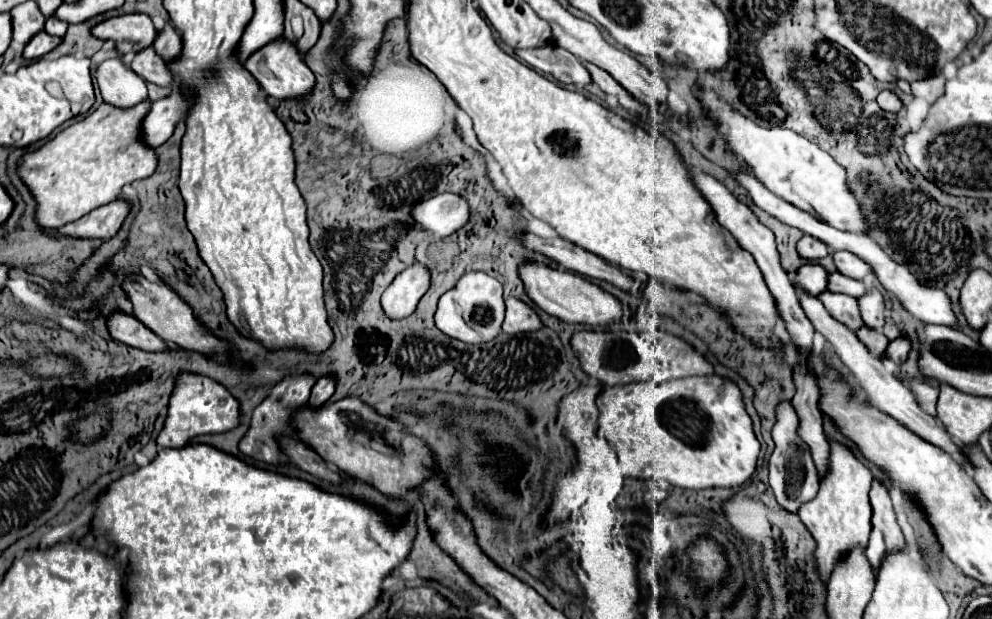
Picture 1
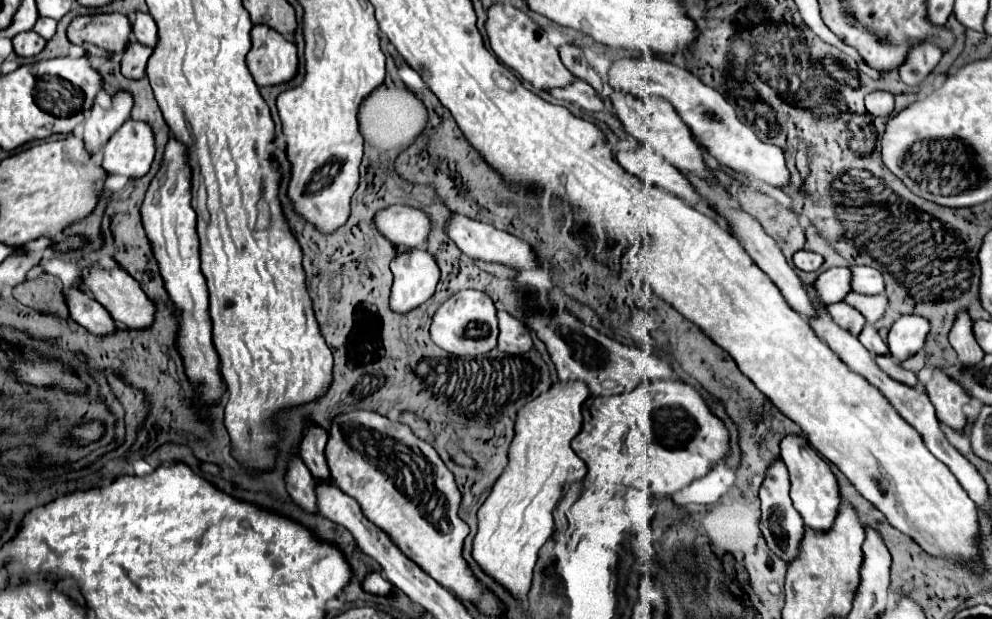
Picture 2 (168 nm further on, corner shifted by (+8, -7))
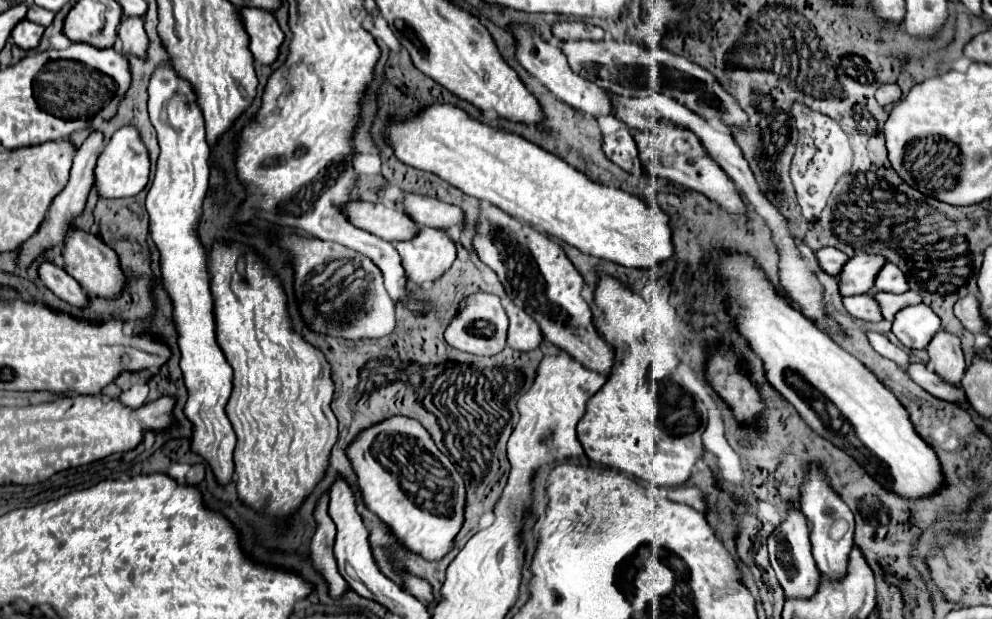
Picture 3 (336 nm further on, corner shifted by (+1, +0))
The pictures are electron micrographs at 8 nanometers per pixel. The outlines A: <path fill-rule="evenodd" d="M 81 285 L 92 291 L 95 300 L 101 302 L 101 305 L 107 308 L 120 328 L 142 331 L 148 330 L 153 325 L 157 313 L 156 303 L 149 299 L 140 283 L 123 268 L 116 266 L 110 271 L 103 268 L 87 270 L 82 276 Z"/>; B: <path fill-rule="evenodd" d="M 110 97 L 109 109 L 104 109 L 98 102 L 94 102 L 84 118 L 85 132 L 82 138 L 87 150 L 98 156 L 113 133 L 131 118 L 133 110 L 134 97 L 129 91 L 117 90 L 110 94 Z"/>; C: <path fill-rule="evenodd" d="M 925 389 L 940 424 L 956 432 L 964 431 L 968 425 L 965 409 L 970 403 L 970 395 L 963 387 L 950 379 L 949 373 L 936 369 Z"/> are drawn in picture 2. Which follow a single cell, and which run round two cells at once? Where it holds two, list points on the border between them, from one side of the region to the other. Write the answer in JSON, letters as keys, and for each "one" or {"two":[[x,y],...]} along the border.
{"A":"one","B":"one","C":"one"}

